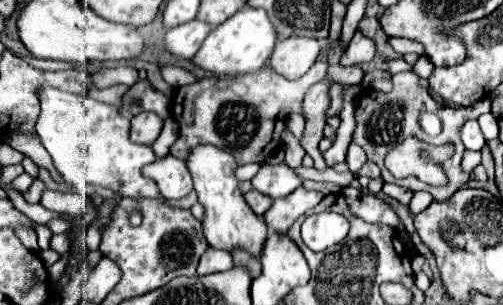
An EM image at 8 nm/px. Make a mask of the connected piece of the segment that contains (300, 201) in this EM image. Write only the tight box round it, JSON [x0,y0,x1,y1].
[264,188,324,232]

